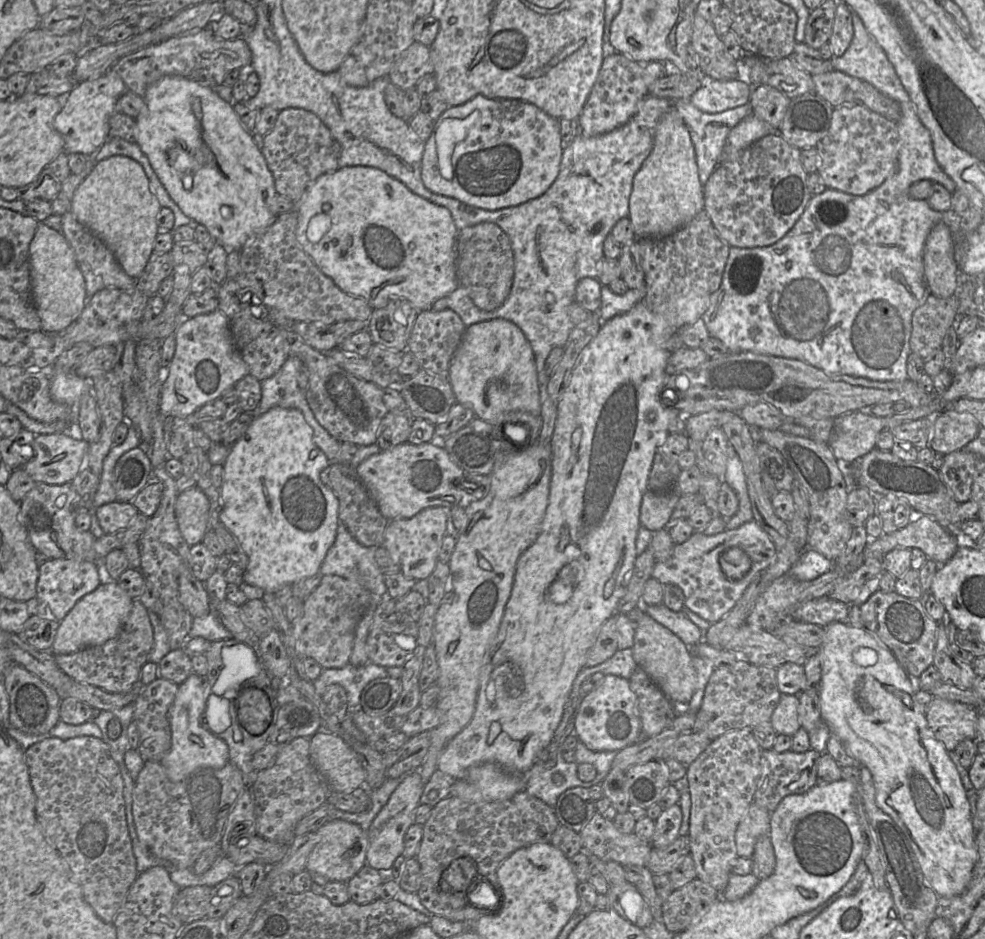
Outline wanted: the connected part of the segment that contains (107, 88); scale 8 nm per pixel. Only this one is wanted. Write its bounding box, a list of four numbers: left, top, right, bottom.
[54,69,129,155]

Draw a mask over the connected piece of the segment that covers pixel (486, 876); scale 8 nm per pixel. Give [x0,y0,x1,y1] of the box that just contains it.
[416,791,559,922]

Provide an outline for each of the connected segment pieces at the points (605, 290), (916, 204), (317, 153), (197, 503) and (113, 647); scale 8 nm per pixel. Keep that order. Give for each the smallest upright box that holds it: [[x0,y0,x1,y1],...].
[[598,285,645,322],[701,10,956,381],[259,108,339,203],[174,486,209,546],[56,599,154,694]]

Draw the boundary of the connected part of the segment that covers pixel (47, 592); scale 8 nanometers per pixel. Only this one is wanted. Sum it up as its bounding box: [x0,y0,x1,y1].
[25,559,116,622]

